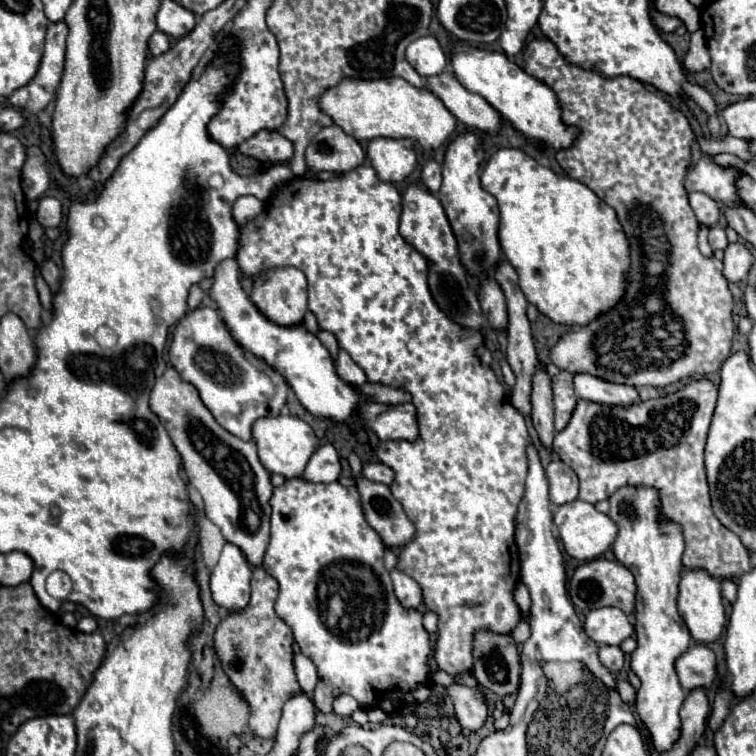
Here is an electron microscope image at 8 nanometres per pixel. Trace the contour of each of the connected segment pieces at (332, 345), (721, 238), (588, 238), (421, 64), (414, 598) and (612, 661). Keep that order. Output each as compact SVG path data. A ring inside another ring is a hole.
M319 328L319 332L317 332L317 338L323 342L323 346L329 350L329 354L331 354L333 358L337 358L337 352L339 352L339 344L335 342L335 336L333 336L331 332L327 332L327 330Z
M711 226L709 228L709 246L715 250L715 248L721 248L725 250L727 246L727 236L725 236L725 230L719 228L719 226Z
M501 148L489 158L489 162L485 164L483 174L481 174L481 186L489 194L493 194L499 204L499 222L501 222L501 242L499 244L503 248L503 254L505 254L505 258L509 254L509 262L519 274L519 286L521 286L527 302L533 304L543 316L547 316L549 320L563 324L563 326L587 326L587 322L593 322L595 318L599 318L603 314L603 310L611 310L611 306L615 306L615 302L619 302L619 298L623 298L623 286L627 286L627 266L631 266L631 244L627 242L627 236L623 234L623 226L619 226L615 210L611 206L607 206L603 200L599 200L593 190L589 190L585 184L581 184L577 180L557 176L553 170L539 166L531 156L527 156L525 152L521 152L517 148Z
M423 36L423 38L417 38L415 42L411 42L407 46L407 62L423 76L435 76L435 74L441 74L445 72L447 68L447 58L445 58L445 52L441 50L439 42L435 36Z
M391 570L391 580L393 580L393 586L395 586L395 596L399 598L399 602L405 606L405 608L417 608L421 602L423 602L423 594L421 594L421 588L419 584L403 574L401 570Z
M599 646L599 660L611 670L611 672L619 672L625 664L625 654L621 652L619 646Z

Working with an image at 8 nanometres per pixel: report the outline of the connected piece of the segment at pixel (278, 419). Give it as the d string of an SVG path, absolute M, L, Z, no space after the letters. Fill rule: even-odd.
M275 416L275 418L259 418L253 424L253 440L259 448L259 460L271 474L281 474L287 480L299 478L311 458L311 454L317 450L317 436L313 428L303 422L297 416Z

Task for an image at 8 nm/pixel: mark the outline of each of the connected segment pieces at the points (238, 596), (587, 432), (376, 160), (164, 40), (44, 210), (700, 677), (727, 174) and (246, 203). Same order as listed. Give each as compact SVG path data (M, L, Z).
M225 544L217 566L211 572L211 592L217 606L231 610L243 610L249 602L251 568L241 550L233 544Z
M699 378L691 380L687 386L673 394L653 400L639 400L635 406L599 406L597 402L577 400L571 422L565 426L565 430L557 432L557 438L553 440L553 450L569 468L575 470L581 482L579 500L589 504L609 498L623 486L647 486L659 490L659 520L675 522L683 530L683 566L687 570L705 570L717 580L739 580L743 574L747 574L747 570L751 570L749 554L741 540L713 516L703 466L703 448L717 402L717 392L717 384L707 378Z
M375 138L367 146L367 158L383 182L403 182L417 166L417 154L409 138Z
M155 30L153 36L149 38L149 52L151 52L153 56L159 56L159 54L167 52L169 46L171 46L171 44L169 44L169 36L163 34L163 32L159 32L159 30Z
M45 196L39 200L39 208L37 208L37 222L43 228L55 228L61 224L63 218L63 206L57 198Z
M693 644L683 656L675 662L679 682L685 692L703 688L709 690L717 676L717 660L715 654L701 644Z
M703 156L697 164L689 168L685 176L685 188L687 192L703 192L713 200L721 202L723 206L731 206L739 202L739 196L733 184L737 174L739 174L737 168L717 166L711 162L709 156Z
M241 196L233 204L233 218L239 226L245 226L253 218L257 218L263 210L265 210L265 204L261 200L257 200L255 196Z

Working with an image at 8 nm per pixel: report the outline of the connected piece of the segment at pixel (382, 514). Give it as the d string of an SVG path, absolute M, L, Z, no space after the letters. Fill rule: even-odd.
M349 454L349 464L357 476L357 488L361 494L363 510L371 528L381 536L389 548L403 548L417 534L413 522L407 518L401 502L391 494L389 486L369 482L361 476L361 460L357 454Z

